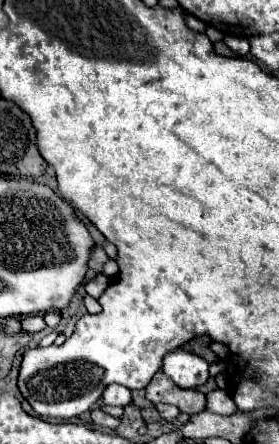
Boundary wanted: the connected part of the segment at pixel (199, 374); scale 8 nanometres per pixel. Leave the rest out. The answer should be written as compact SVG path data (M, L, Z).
M178 348L176 352L168 352L168 356L164 356L162 370L180 388L196 388L208 380L208 362L182 348Z

